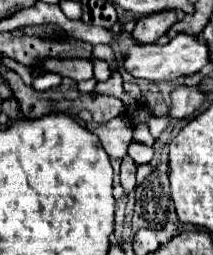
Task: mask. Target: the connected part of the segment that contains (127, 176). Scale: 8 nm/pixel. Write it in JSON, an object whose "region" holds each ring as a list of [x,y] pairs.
{"region":[[[127,154],[121,162],[121,184],[127,192],[131,192],[135,188],[135,174],[137,174],[137,164],[133,162],[133,158]]]}

